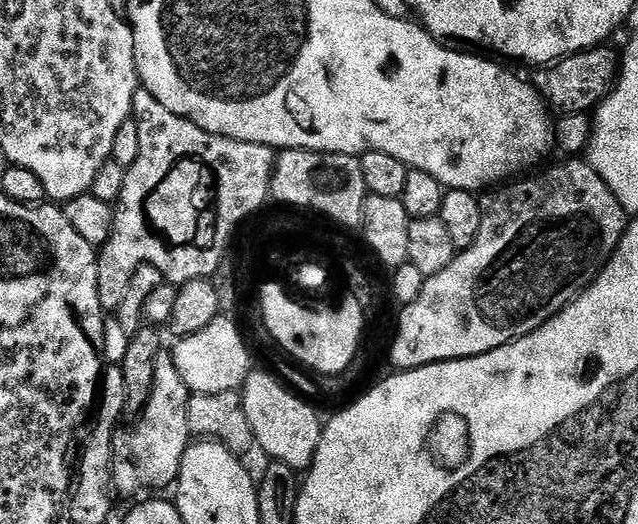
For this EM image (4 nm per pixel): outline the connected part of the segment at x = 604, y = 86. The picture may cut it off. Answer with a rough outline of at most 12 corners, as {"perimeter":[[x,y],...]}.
{"perimeter":[[586,49],[534,70],[548,110],[590,114],[619,79],[621,57]]}

